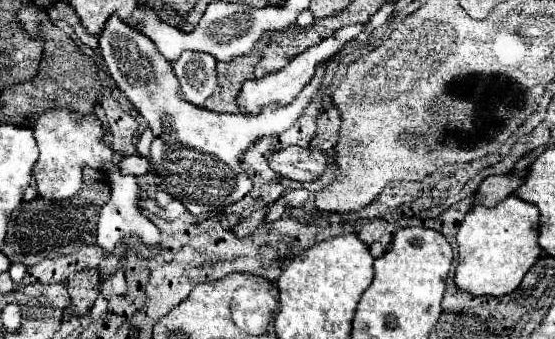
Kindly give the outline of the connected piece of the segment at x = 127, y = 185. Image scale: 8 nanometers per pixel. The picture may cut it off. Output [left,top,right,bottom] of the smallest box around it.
[96,166,160,252]

